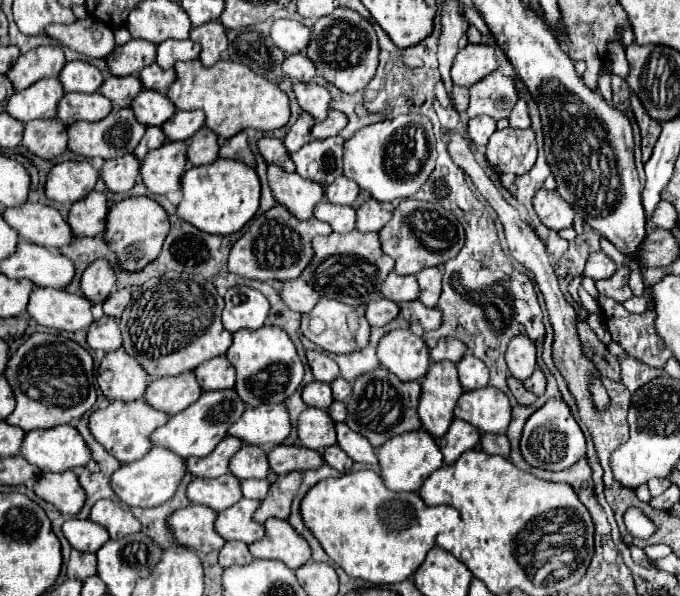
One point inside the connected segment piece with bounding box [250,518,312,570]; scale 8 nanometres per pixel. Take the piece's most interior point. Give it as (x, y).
(282, 542)

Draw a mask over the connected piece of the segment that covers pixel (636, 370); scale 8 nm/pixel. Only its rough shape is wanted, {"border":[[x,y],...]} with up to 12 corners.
{"border":[[630,356],[620,358],[622,384],[636,392],[662,370]]}

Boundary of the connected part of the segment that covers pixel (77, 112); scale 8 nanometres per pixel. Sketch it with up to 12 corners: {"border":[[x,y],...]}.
{"border":[[68,92],[58,104],[58,120],[98,122],[112,110],[100,92]]}

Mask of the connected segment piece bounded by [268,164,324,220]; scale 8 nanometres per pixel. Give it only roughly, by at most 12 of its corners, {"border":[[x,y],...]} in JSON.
{"border":[[268,166],[276,202],[312,218],[324,186]]}

